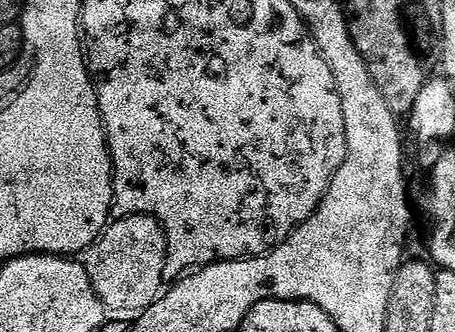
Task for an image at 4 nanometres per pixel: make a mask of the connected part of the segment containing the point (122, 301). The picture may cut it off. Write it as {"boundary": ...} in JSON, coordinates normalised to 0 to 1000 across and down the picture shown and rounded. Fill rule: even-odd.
{"boundary":[[[292,642],[286,654],[264,651],[237,681],[235,711],[226,708],[213,735],[187,753],[182,795],[222,910],[229,919],[248,919],[240,940],[259,949],[273,949],[273,943],[308,949],[319,940],[310,919],[330,931],[352,901],[365,867],[363,795],[369,777],[371,732],[354,669],[343,654],[325,654],[321,642]]]}

